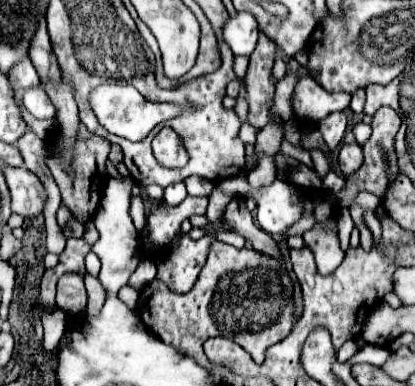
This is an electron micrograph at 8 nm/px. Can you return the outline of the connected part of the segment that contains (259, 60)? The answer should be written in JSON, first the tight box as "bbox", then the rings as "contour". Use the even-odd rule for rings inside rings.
{"bbox":[244,33,276,129],"contour":[[[264,33],[262,47],[256,47],[250,55],[250,67],[244,77],[246,83],[246,101],[250,105],[248,121],[252,127],[262,129],[270,123],[270,107],[274,99],[274,81],[272,81],[272,65],[276,59],[276,45]]]}

